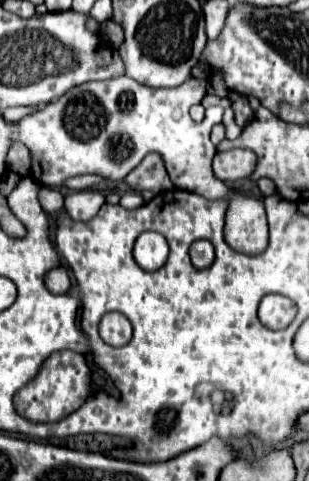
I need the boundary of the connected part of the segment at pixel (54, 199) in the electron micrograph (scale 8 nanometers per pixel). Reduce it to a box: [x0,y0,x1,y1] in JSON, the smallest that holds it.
[39,186,65,214]

